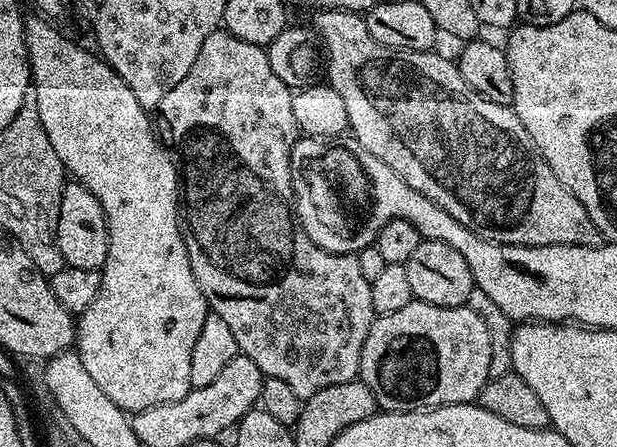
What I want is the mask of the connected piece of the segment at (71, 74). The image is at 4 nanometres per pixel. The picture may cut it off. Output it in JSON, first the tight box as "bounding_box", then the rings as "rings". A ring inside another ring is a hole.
{"bounding_box":[25,16,210,412],"rings":[[[41,16],[25,18],[25,43],[29,49],[29,72],[31,75],[31,97],[37,102],[39,120],[43,124],[43,132],[47,132],[47,140],[51,140],[51,148],[55,148],[55,156],[64,164],[66,171],[82,186],[88,188],[91,196],[99,200],[99,204],[105,213],[107,228],[109,229],[109,247],[107,248],[107,260],[101,267],[101,287],[91,300],[91,308],[87,308],[76,319],[77,337],[75,339],[75,353],[79,360],[83,360],[83,368],[87,368],[91,380],[115,400],[120,410],[136,412],[146,410],[159,404],[171,404],[175,400],[183,400],[193,389],[191,384],[191,352],[195,349],[195,340],[199,340],[199,332],[203,329],[203,320],[209,315],[210,308],[205,303],[203,292],[199,292],[199,284],[195,284],[195,276],[191,272],[191,260],[187,256],[187,248],[183,244],[181,235],[181,224],[179,221],[179,183],[177,180],[177,169],[173,167],[173,159],[170,158],[168,150],[161,145],[156,133],[154,123],[150,115],[135,100],[131,88],[123,84],[118,76],[104,58],[98,56],[92,49],[84,50],[77,42],[72,42],[65,34],[60,34],[52,21]]]}

